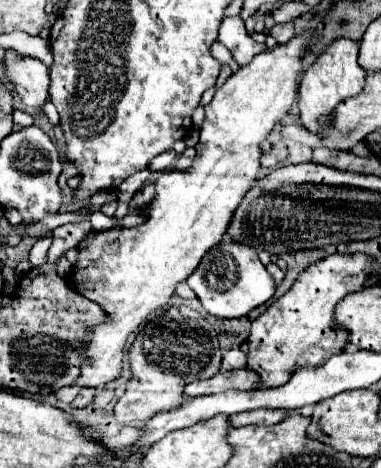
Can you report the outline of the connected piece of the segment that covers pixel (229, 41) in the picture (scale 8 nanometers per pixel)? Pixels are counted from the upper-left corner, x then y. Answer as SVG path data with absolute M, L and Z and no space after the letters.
M228 17L222 21L218 41L230 49L238 65L246 65L248 61L252 61L252 57L266 51L266 45L256 43L248 37L248 31L240 17Z

